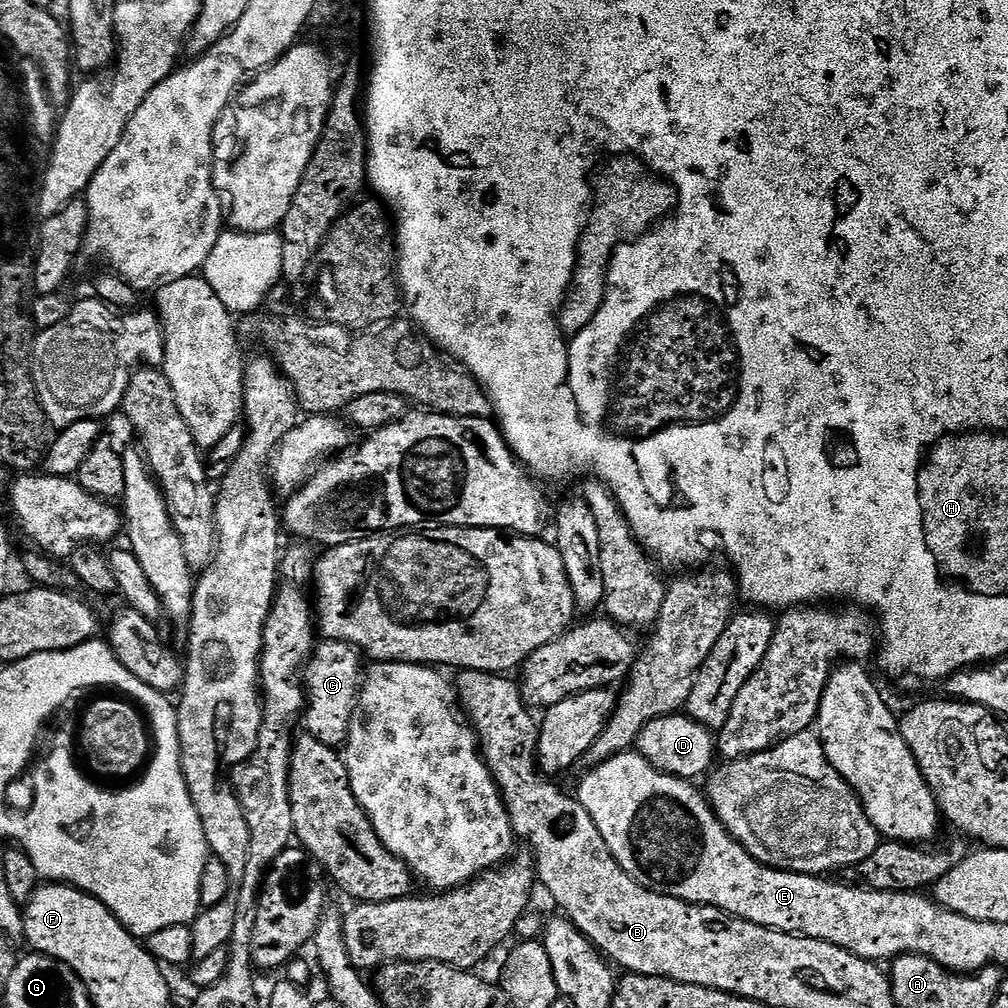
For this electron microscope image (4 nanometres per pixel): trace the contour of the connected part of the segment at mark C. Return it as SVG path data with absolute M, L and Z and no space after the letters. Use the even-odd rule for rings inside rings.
M325 639L316 646L306 665L306 711L302 721L308 727L305 728L307 735L334 749L348 743L348 735L358 716L362 677L366 672L366 668L360 665L360 656L361 649L352 644Z

